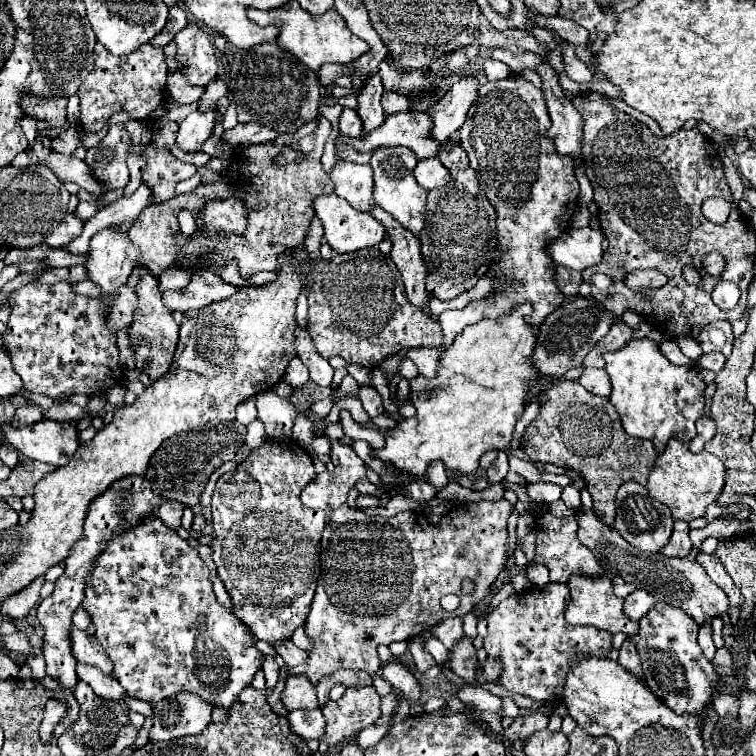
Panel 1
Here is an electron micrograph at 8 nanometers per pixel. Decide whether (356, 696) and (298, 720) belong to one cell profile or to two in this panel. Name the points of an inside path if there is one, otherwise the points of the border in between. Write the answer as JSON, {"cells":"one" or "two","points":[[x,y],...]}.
{"cells":"two","points":[[320,708],[326,719],[326,727],[322,740]]}

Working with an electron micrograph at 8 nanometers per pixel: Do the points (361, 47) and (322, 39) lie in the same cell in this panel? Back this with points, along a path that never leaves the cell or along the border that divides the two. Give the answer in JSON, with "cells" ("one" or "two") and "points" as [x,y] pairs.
{"cells":"one","points":[[340,47]]}

